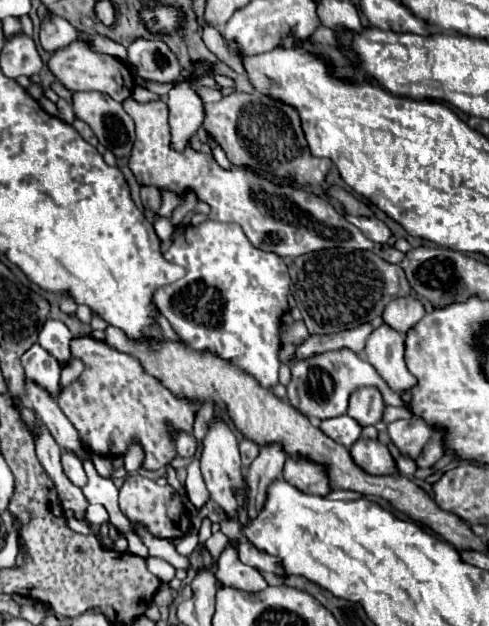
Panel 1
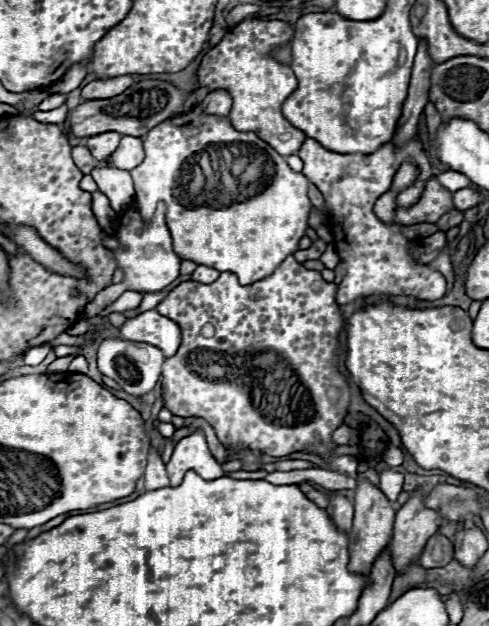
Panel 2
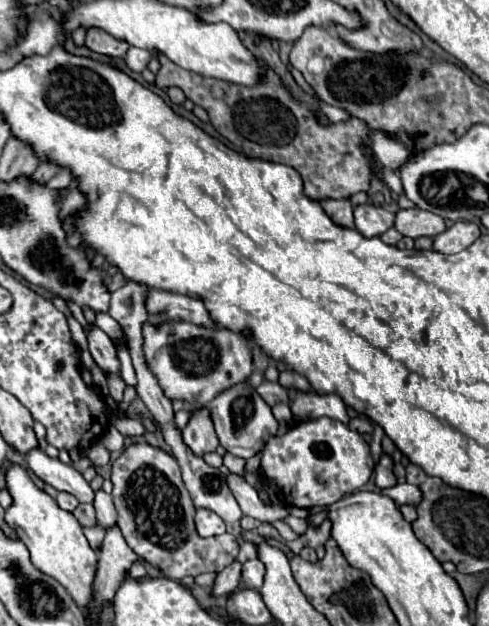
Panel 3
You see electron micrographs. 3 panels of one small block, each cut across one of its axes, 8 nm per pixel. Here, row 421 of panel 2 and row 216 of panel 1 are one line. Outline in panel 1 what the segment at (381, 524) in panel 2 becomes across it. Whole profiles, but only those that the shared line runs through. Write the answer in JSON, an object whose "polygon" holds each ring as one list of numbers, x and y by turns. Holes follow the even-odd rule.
{"polygon":[[128,98,124,102,124,110,130,114,130,118,136,124,136,142,134,142,134,150,128,160,128,166,140,186,154,186,160,190,170,190,170,192,178,194,182,200,186,198,188,192,194,192,200,202,206,202,210,206,210,212,206,216,208,220,236,222,244,230,250,244,254,244,254,248,264,250,264,252,274,252,282,258,298,258,302,254,308,254,314,250,324,250,324,248,346,248,346,250,372,250,374,248,374,242,370,242,342,214,338,214,328,200,324,200,316,194,310,194,292,184,276,184,276,182,256,174,252,168,224,170,218,166,218,162,214,160,212,154,198,152,190,144,184,148,184,152,176,152,172,146,166,102,158,100,158,102,140,104,140,102]]}

